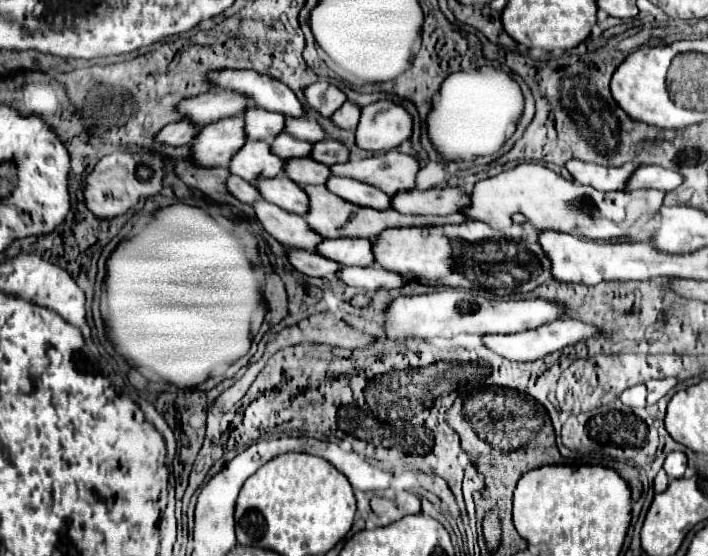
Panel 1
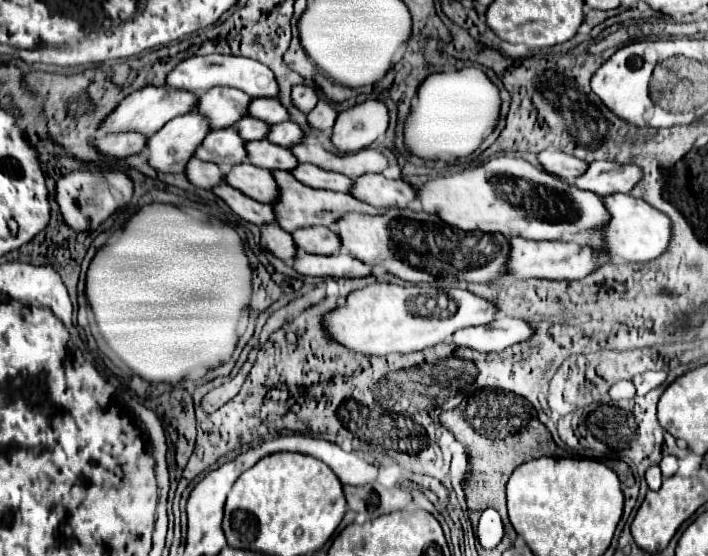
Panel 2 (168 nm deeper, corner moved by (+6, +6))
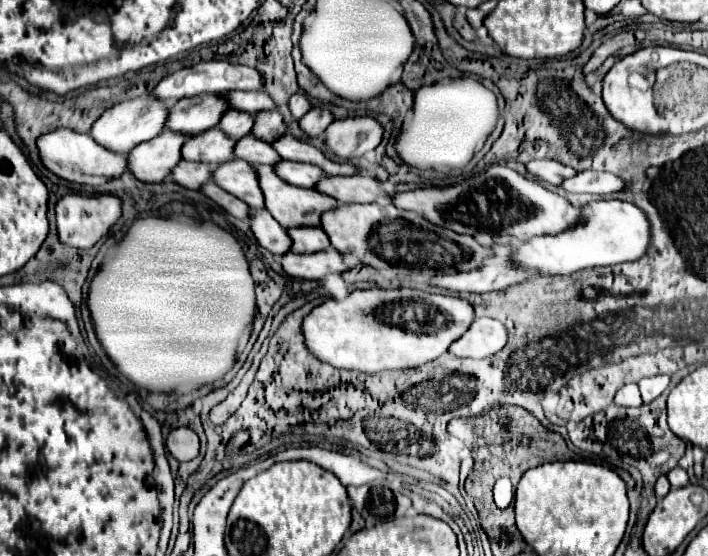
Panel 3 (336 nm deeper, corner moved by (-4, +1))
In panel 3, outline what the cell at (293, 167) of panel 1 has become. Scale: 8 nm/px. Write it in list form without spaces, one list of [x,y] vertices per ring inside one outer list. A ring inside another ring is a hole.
[[[246,135],[244,139],[236,141],[234,155],[238,159],[244,159],[244,161],[252,163],[252,165],[258,165],[258,163],[272,165],[272,163],[280,161],[280,155],[274,151],[274,147],[260,141],[260,139],[256,139],[254,135]]]

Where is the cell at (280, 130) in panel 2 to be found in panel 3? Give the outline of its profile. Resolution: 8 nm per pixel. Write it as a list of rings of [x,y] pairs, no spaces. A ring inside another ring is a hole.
[[[256,111],[256,115],[252,117],[254,117],[252,135],[266,143],[272,143],[274,139],[286,133],[286,125],[278,111]]]

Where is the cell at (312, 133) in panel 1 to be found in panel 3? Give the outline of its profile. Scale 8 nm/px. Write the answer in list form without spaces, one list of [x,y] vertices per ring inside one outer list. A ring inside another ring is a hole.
[[[230,91],[230,93],[218,93],[218,95],[224,95],[224,99],[228,99],[228,105],[238,111],[256,113],[260,109],[276,109],[270,95],[262,91]]]

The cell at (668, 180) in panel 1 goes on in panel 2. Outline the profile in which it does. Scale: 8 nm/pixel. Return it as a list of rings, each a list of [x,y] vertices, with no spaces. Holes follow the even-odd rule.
[[[592,162],[582,178],[576,178],[576,186],[596,192],[598,196],[610,196],[616,192],[630,192],[642,178],[642,168],[620,162]]]

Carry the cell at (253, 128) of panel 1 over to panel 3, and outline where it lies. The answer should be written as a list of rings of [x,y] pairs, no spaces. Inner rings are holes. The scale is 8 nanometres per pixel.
[[[218,95],[186,97],[168,107],[168,121],[164,123],[164,129],[190,137],[216,127],[226,109],[228,105]]]

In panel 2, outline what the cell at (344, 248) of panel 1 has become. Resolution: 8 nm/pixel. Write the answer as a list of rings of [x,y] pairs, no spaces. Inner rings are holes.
[[[326,226],[302,228],[302,230],[296,230],[292,236],[298,246],[298,252],[306,252],[306,254],[330,256],[336,250],[340,250],[340,246],[342,246],[338,232],[332,228],[326,228]]]

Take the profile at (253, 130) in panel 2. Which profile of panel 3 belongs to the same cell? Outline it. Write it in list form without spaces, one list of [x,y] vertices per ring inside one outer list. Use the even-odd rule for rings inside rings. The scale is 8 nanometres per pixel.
[[[228,109],[228,111],[224,111],[224,119],[220,119],[218,127],[220,127],[228,137],[232,137],[234,141],[238,141],[238,139],[242,139],[244,135],[250,133],[252,123],[254,123],[252,115],[244,113],[244,111]]]

